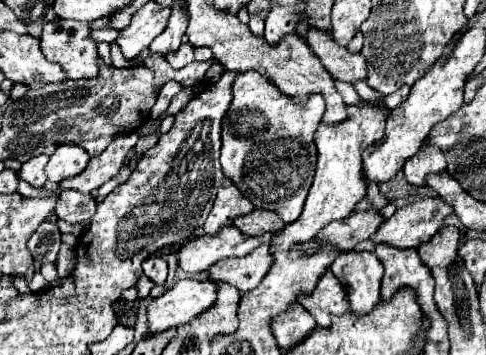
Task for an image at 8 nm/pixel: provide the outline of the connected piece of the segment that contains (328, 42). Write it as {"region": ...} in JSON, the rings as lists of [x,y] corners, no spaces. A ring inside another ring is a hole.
{"region":[[[310,28],[310,32],[306,34],[306,42],[334,80],[342,80],[348,84],[366,80],[368,70],[362,54],[350,54],[346,48],[338,46],[330,34],[316,28]]]}

